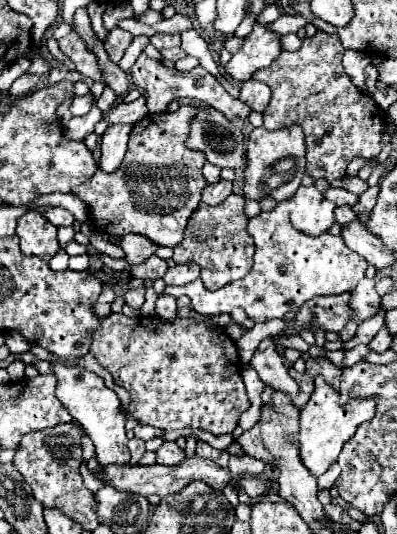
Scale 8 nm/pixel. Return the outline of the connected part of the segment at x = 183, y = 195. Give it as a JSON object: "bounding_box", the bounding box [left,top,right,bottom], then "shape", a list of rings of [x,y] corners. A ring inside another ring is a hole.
{"bounding_box":[71,105,207,247],"shape":[[[181,105],[175,113],[157,113],[157,115],[143,117],[141,121],[133,125],[129,149],[125,155],[125,163],[121,165],[121,171],[105,173],[97,169],[97,173],[89,181],[85,181],[81,187],[75,187],[71,191],[73,195],[77,195],[81,201],[89,205],[91,221],[99,231],[105,231],[115,237],[121,237],[127,233],[141,233],[153,239],[153,243],[165,245],[165,247],[175,247],[177,243],[181,243],[185,227],[187,227],[187,219],[197,209],[201,201],[201,191],[207,185],[205,177],[201,175],[201,167],[207,161],[205,155],[185,145],[189,137],[191,121],[199,115],[199,111],[201,111],[199,105]]]}

